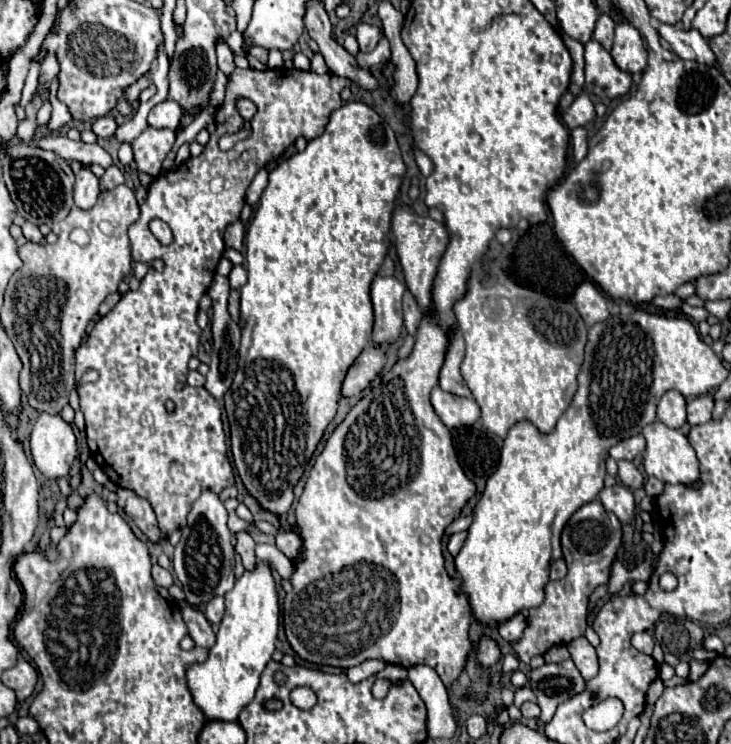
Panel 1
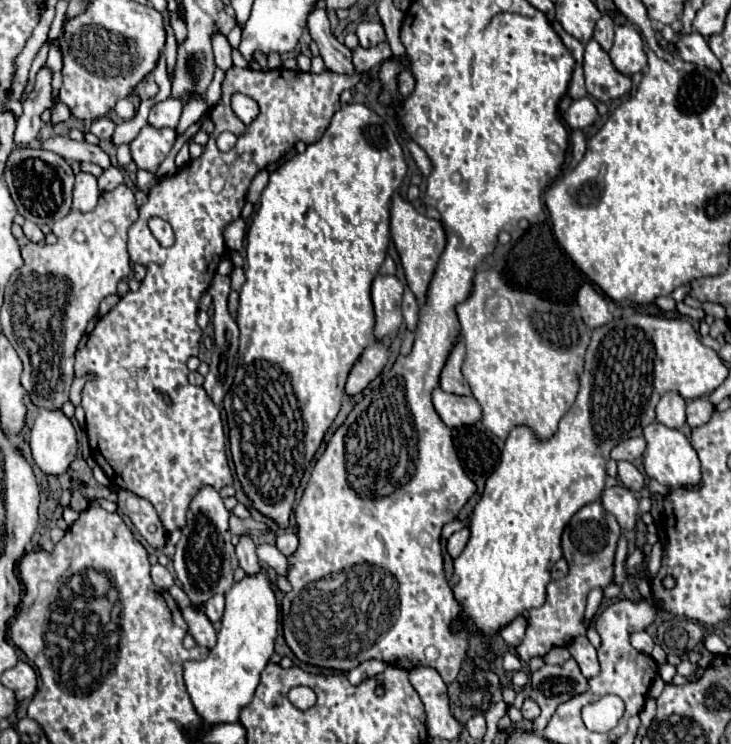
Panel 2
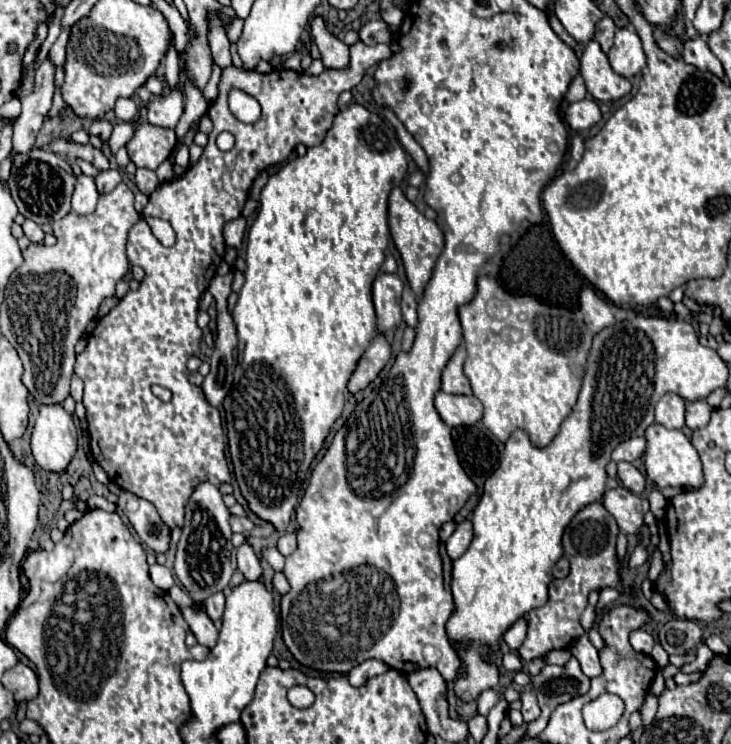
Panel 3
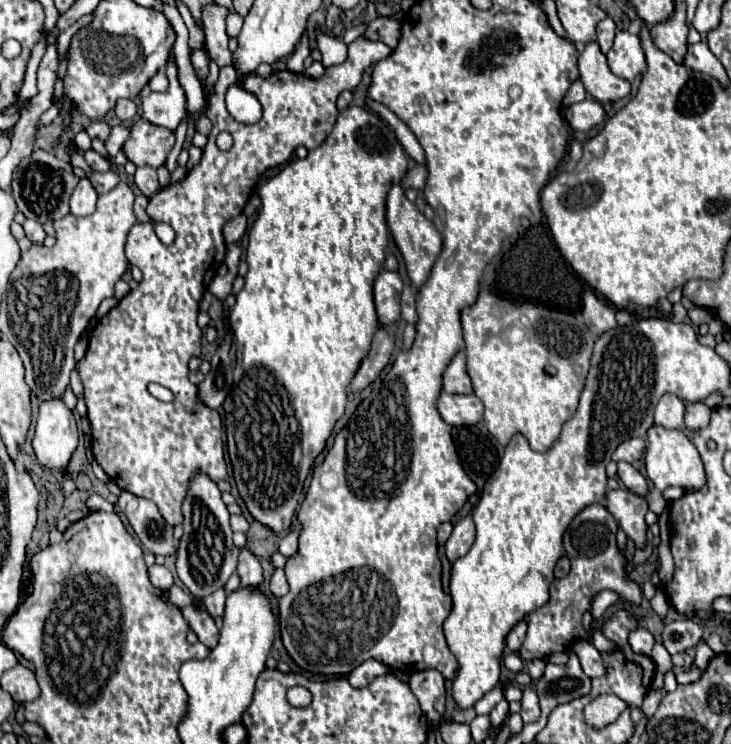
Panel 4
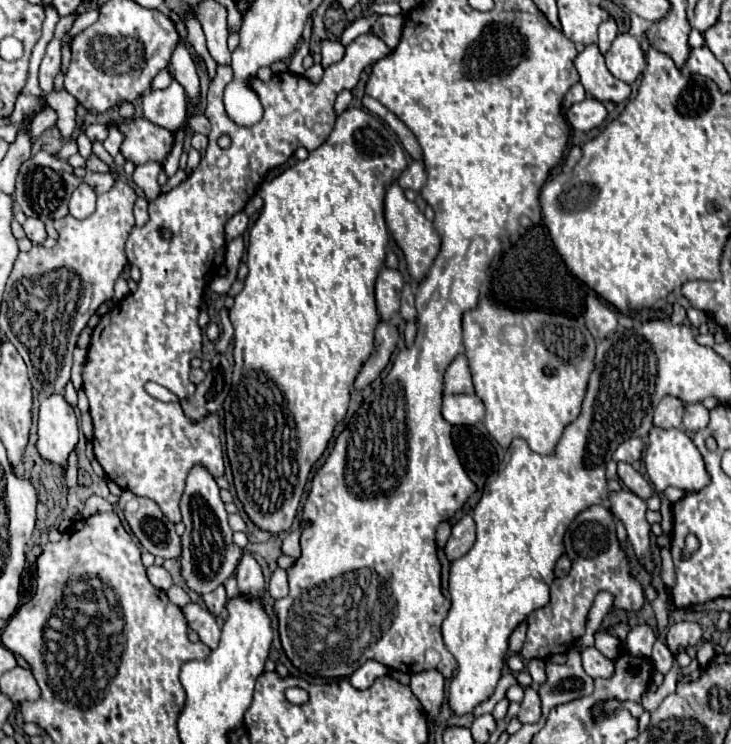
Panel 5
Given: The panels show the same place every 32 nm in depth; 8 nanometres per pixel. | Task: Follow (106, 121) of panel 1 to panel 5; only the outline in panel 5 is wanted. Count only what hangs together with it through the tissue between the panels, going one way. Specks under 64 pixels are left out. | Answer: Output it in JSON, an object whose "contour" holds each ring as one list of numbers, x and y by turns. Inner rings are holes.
{"contour":[[90,124,84,132,88,134,88,138,90,138,92,142,94,142,94,140,104,142,106,136,108,136,108,126,106,126,106,124]]}

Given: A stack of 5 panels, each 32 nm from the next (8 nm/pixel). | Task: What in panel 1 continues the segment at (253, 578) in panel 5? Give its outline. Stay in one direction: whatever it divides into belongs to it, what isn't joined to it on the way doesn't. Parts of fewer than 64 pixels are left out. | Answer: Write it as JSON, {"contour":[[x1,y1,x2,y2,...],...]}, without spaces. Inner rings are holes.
{"contour":[[246,530,236,532,236,552,242,556,242,562,244,562,246,570,254,568,254,564,256,564,254,546,256,546,256,542,254,542,254,538]]}

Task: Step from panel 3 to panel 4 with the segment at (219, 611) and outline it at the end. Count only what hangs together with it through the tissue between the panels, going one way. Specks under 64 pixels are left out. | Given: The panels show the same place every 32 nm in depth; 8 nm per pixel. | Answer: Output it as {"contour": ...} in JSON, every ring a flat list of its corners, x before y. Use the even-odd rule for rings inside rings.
{"contour":[[216,590,214,594,210,594,210,596,204,598,204,606,206,606,208,614,210,614,214,620,216,620,216,618,222,618,222,614,224,614,224,600,226,600,224,590]]}

